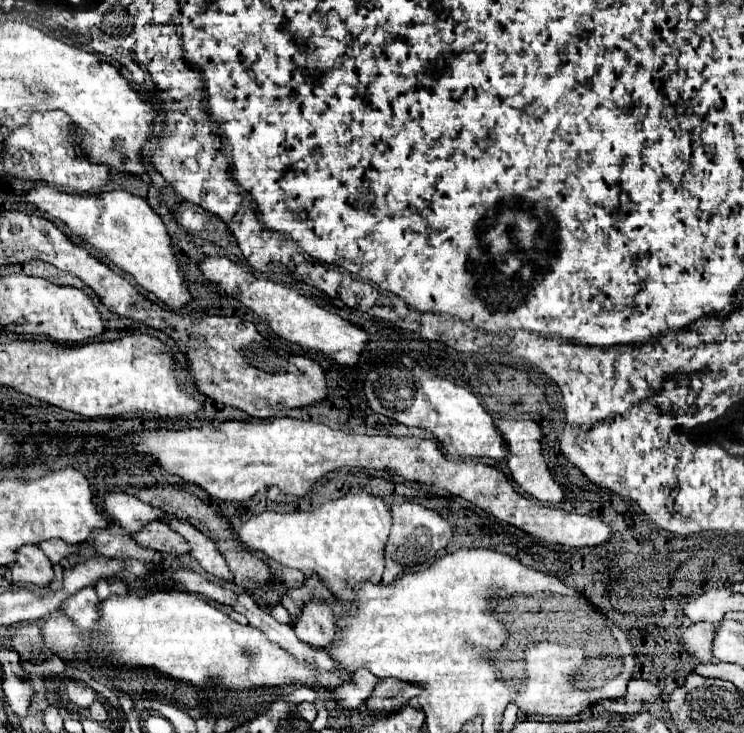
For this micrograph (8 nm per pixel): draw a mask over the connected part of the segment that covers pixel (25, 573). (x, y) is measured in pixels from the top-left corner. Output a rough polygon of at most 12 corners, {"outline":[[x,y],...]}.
{"outline":[[24,546],[10,566],[18,584],[48,586],[52,562],[38,546]]}

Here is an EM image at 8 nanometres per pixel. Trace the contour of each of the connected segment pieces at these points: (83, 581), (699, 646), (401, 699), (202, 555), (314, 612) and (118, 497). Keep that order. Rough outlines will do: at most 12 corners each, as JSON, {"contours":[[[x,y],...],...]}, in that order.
{"contours":[[[94,556],[64,570],[64,590],[92,586],[124,570],[122,562]],[[718,624],[680,626],[682,648],[700,662],[712,662],[712,638]],[[384,678],[368,698],[370,710],[396,712],[422,686]],[[190,522],[168,524],[192,546],[192,558],[208,574],[234,580],[224,556]],[[312,600],[294,632],[304,644],[324,650],[336,632],[332,610]],[[116,492],[104,496],[104,508],[126,534],[142,530],[164,512]]]}

